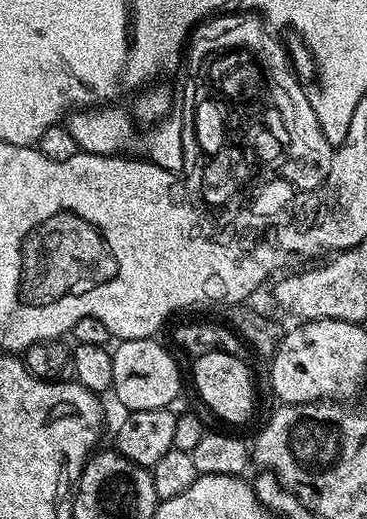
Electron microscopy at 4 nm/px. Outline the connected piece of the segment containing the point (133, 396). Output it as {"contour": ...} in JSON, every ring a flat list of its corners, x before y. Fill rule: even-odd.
{"contour":[[152,337,142,339,130,339,120,341,117,349,111,350,112,362,114,363,114,379,112,380,111,392,125,405,125,410,137,413,138,411,150,411,151,409,167,409,173,403,172,400,180,393,180,369,172,358,173,350,159,345]]}

